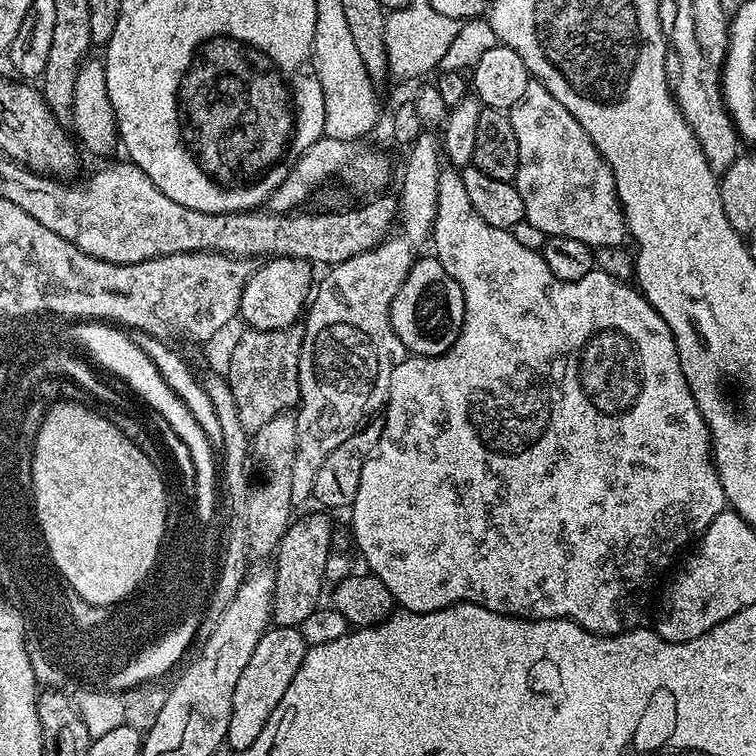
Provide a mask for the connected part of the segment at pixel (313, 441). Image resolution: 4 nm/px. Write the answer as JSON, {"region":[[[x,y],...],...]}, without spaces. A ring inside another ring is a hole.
{"region":[[[424,130],[407,149],[408,161],[404,164],[404,189],[398,192],[398,232],[389,235],[387,240],[358,258],[350,258],[341,264],[331,265],[324,281],[317,283],[314,295],[306,308],[302,320],[304,341],[302,354],[298,362],[298,382],[300,383],[300,402],[295,409],[296,417],[296,453],[294,466],[290,470],[290,498],[293,505],[300,506],[303,500],[313,499],[314,482],[318,479],[318,470],[330,458],[333,450],[338,450],[346,438],[360,431],[385,407],[390,390],[390,374],[406,358],[406,349],[398,338],[392,325],[392,303],[406,282],[412,264],[418,259],[420,247],[432,235],[432,223],[436,221],[438,206],[438,174],[442,167],[442,144],[432,130]]]}

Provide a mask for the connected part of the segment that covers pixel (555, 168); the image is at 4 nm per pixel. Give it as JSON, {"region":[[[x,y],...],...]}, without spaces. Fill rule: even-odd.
{"region":[[[529,79],[522,102],[510,109],[510,115],[514,138],[518,138],[518,174],[514,183],[518,194],[522,194],[525,221],[538,226],[545,237],[578,238],[578,242],[586,242],[594,250],[621,247],[628,236],[628,223],[624,221],[624,208],[616,193],[614,174],[574,114],[570,114],[570,110],[566,110],[546,86]]]}

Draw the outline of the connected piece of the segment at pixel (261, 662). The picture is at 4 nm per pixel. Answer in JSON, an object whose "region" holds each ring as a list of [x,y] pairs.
{"region":[[[269,627],[264,637],[254,646],[254,654],[250,654],[250,662],[246,662],[246,670],[242,670],[242,678],[238,678],[238,686],[234,686],[234,706],[228,727],[227,747],[239,754],[250,746],[258,734],[262,734],[262,726],[270,722],[270,714],[282,702],[282,694],[290,682],[294,682],[294,674],[298,674],[298,666],[302,666],[304,655],[309,645],[305,644],[299,628]]]}

